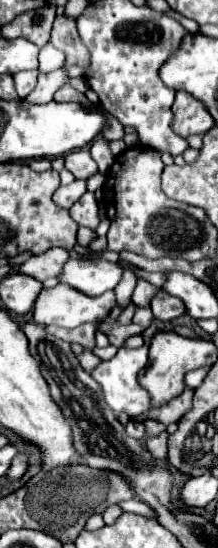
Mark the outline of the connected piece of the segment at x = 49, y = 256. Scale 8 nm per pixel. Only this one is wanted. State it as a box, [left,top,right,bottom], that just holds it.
[19,247,69,281]

